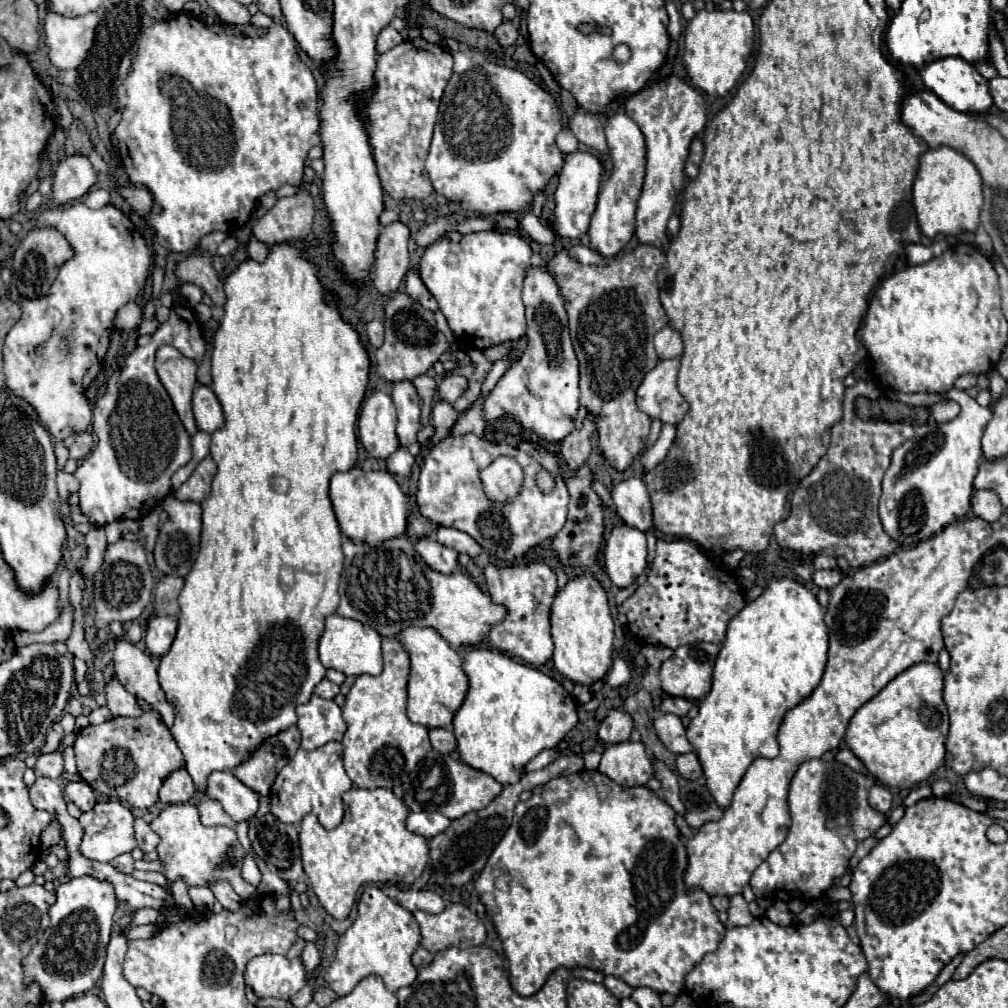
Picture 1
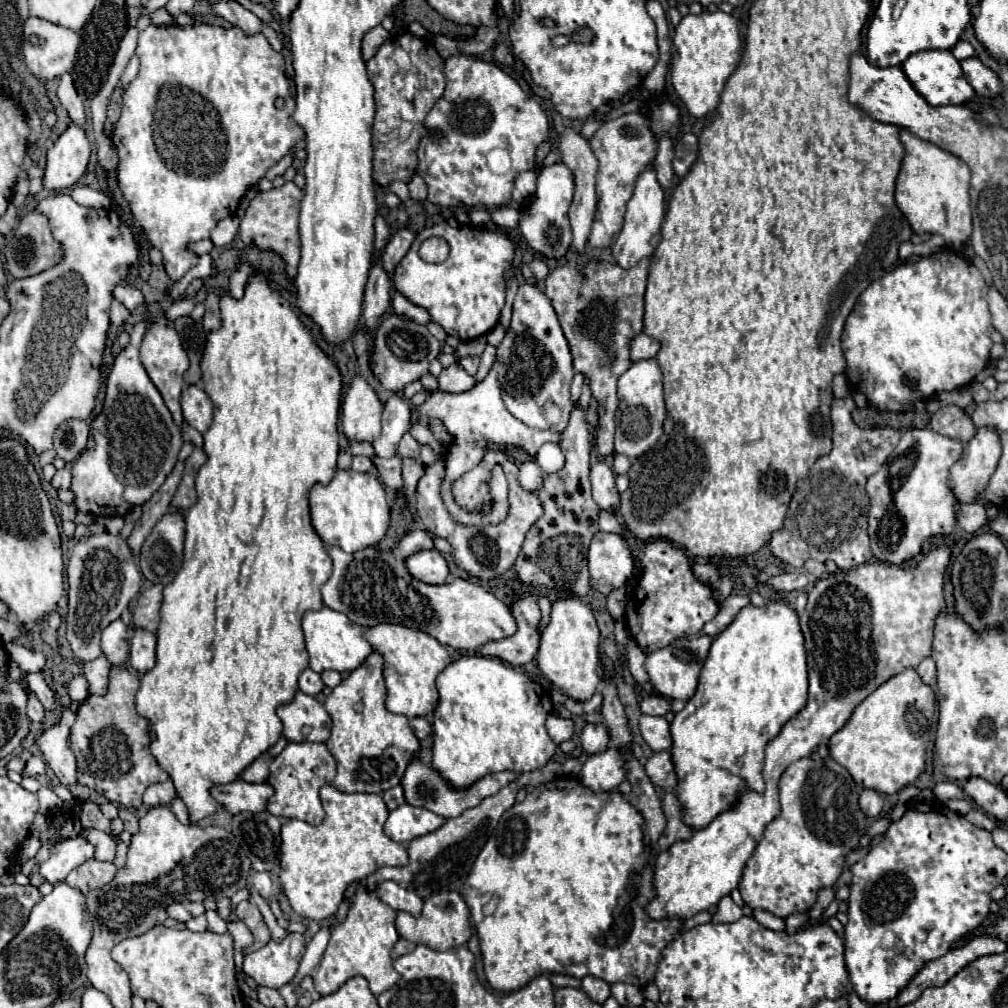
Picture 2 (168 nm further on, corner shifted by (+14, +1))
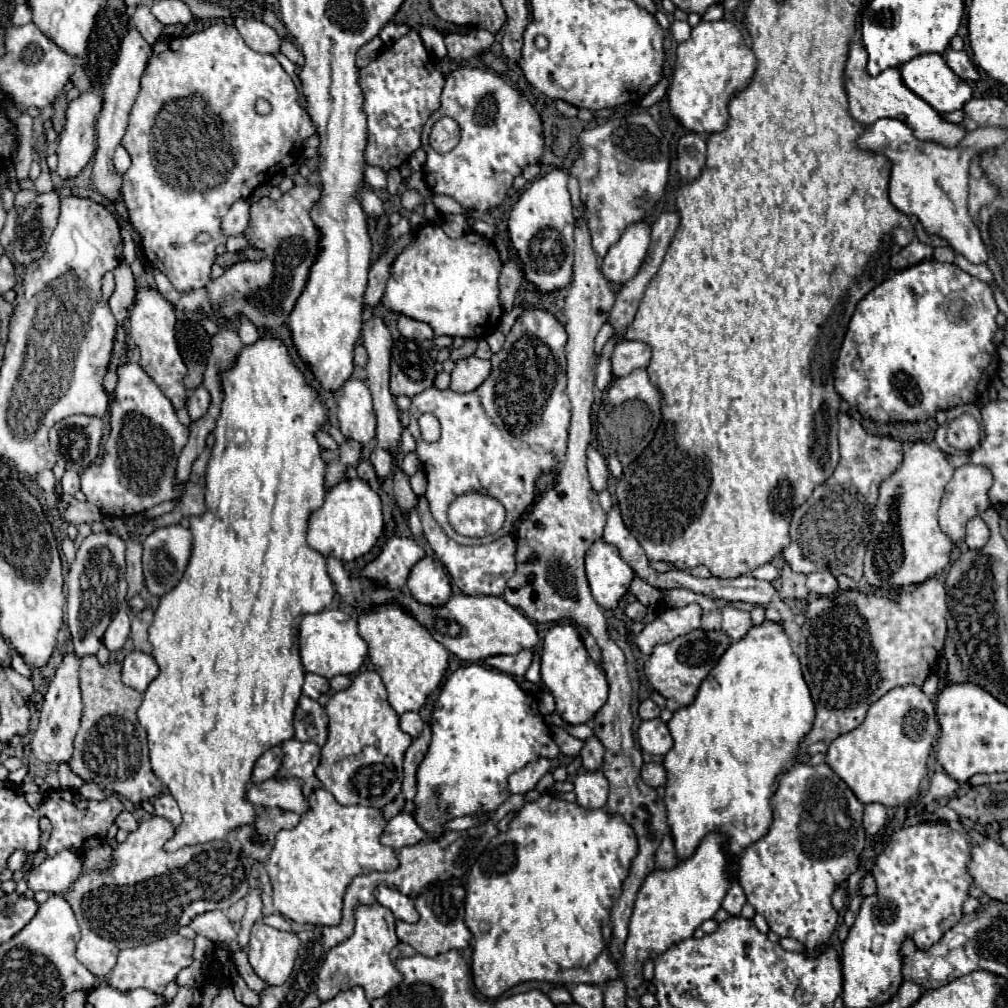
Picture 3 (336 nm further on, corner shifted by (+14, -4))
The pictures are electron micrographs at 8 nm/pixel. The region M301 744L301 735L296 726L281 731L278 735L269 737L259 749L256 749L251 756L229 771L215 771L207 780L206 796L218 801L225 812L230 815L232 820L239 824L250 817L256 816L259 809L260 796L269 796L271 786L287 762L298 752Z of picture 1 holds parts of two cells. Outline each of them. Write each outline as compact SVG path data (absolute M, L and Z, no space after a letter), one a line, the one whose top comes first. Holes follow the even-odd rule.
M296 726L269 737L259 749L233 769L233 775L260 796L269 796L271 786L287 762L298 752L301 735Z
M229 771L211 773L207 780L205 795L218 801L238 824L256 816L259 809L259 793L247 787Z

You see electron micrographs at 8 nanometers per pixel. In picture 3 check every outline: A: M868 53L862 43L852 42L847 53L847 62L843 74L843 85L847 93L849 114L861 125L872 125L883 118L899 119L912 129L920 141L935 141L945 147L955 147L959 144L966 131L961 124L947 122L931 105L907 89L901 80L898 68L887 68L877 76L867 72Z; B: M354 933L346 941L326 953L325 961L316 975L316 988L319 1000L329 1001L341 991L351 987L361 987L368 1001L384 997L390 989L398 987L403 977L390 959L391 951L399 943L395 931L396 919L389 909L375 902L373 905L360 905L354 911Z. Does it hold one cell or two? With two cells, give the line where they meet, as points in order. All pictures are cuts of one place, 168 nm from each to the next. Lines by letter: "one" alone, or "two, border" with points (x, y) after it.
A: one
B: one

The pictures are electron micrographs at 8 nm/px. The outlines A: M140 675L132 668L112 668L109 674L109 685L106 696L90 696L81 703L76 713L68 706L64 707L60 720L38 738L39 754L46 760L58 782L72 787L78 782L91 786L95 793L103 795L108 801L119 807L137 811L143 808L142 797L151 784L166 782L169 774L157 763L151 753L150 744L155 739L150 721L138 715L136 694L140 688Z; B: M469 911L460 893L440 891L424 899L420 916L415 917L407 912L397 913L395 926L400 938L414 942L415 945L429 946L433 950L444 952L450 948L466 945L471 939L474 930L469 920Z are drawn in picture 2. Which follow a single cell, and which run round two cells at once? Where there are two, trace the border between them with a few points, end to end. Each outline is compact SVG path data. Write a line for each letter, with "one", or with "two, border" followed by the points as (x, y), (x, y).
A: two, border (76, 713), (75, 721), (69, 730), (68, 745), (74, 755), (79, 781)
B: one

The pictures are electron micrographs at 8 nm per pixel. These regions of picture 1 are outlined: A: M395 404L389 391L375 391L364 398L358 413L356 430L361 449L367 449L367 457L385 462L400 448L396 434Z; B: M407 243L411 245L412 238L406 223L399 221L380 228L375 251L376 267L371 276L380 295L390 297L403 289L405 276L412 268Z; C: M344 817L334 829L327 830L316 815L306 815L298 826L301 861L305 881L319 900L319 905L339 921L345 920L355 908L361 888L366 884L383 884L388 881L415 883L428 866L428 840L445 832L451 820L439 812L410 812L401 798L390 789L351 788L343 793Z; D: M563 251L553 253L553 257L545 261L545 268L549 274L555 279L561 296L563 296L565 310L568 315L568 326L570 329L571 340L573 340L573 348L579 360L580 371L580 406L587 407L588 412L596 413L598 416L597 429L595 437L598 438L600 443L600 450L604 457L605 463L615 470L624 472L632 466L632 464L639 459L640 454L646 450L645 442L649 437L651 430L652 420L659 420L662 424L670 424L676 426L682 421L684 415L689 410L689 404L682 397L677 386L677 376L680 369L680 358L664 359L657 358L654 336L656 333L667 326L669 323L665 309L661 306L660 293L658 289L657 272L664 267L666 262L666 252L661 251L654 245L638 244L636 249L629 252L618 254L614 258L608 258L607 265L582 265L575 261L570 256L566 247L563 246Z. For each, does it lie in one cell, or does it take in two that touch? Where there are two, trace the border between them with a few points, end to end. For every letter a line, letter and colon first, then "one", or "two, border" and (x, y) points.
A: one
B: one
C: two, border (409, 811), (405, 820), (405, 827), (410, 832), (428, 839)
D: two, border (660, 360), (642, 377), (634, 392), (636, 406), (651, 420)

